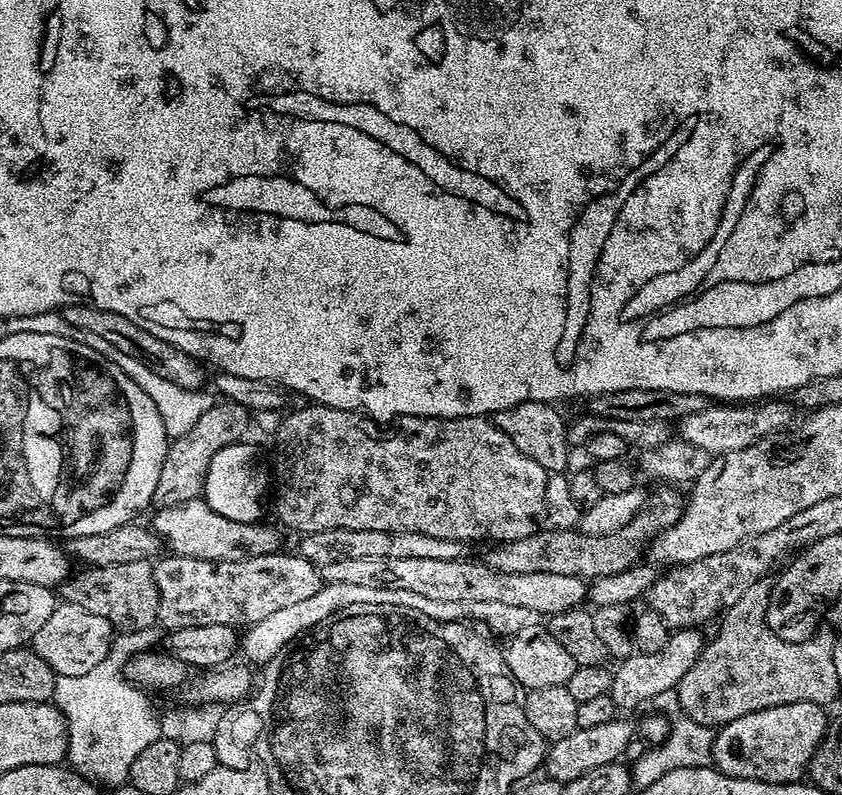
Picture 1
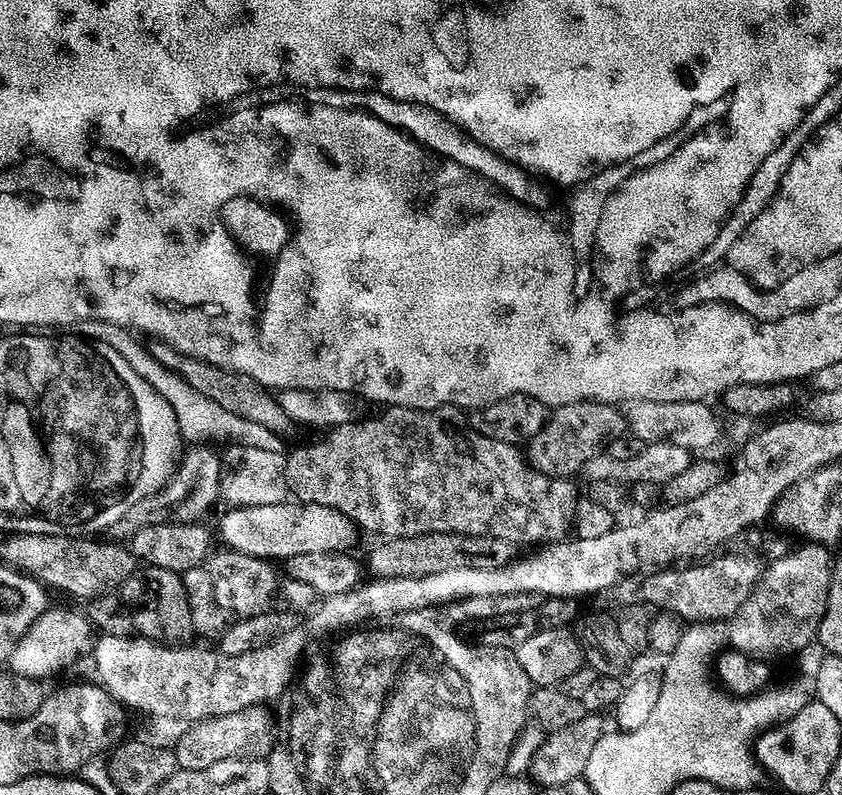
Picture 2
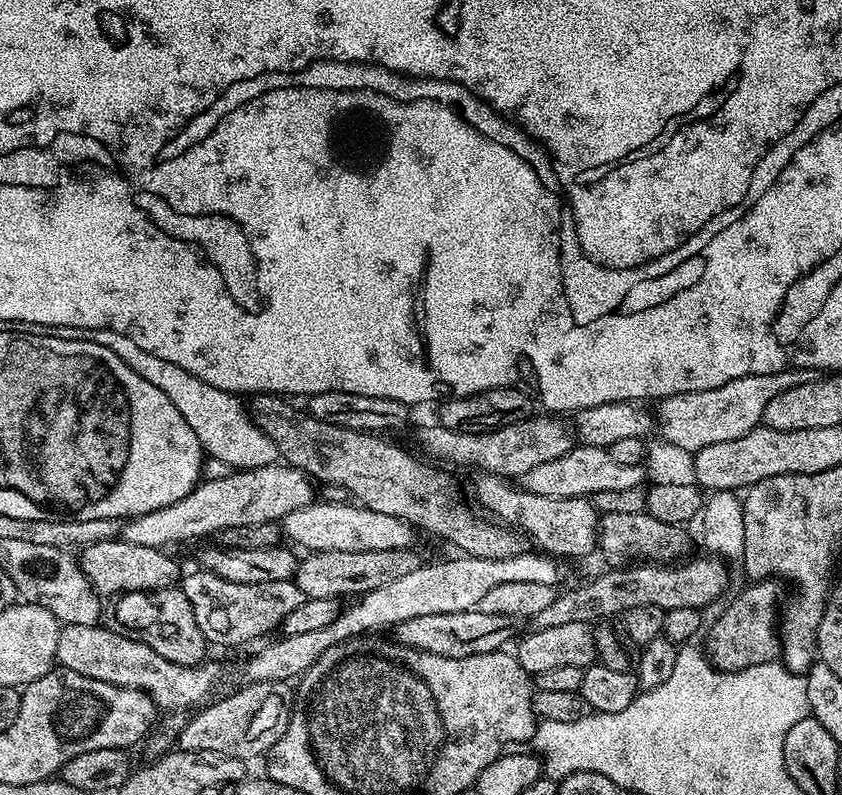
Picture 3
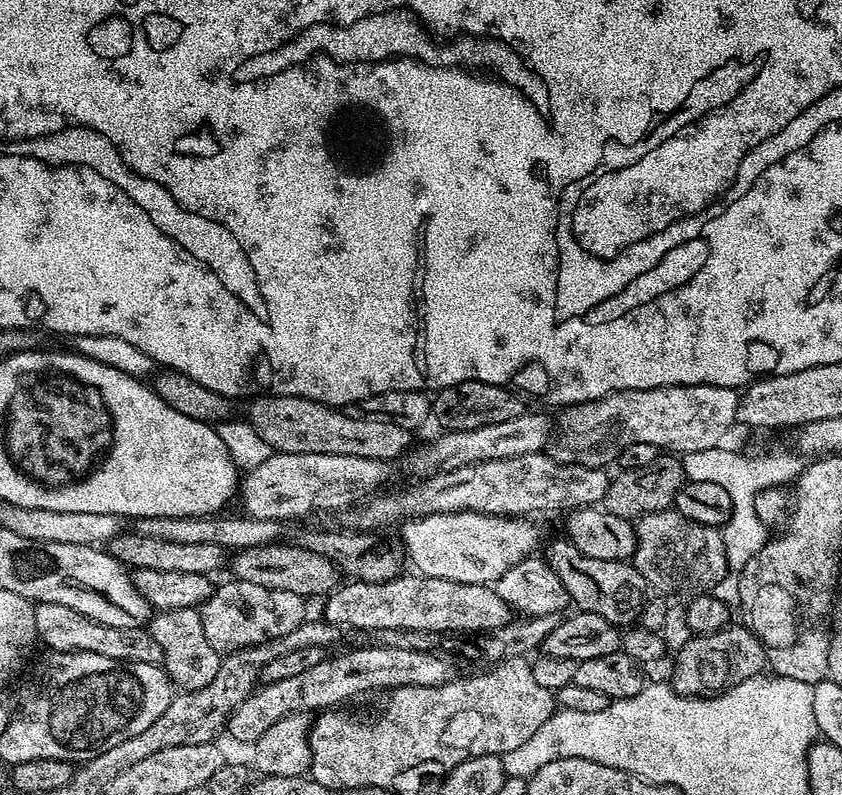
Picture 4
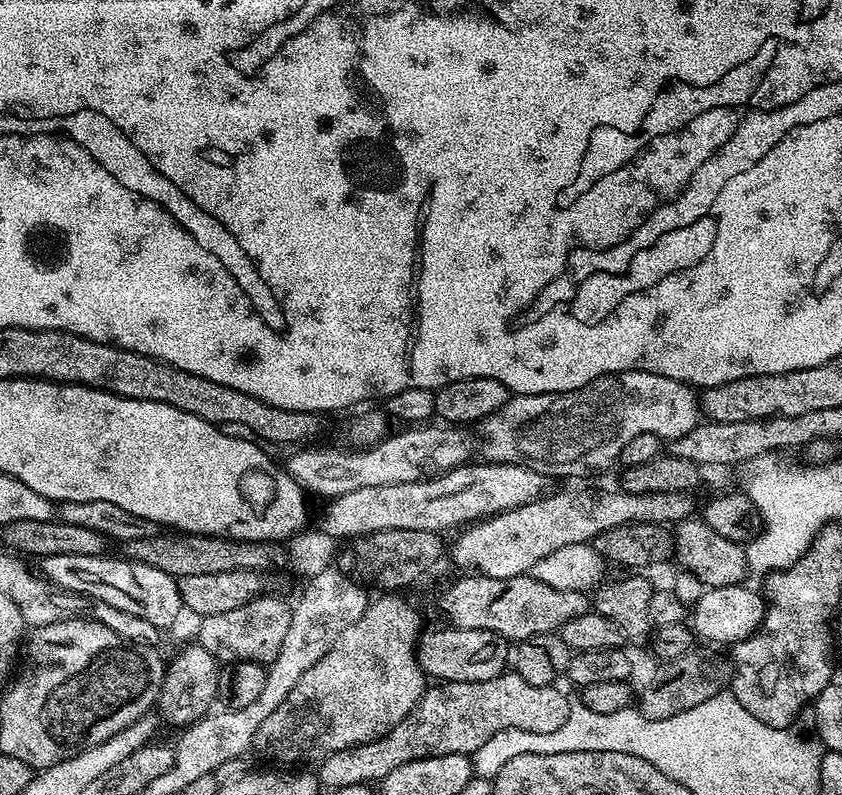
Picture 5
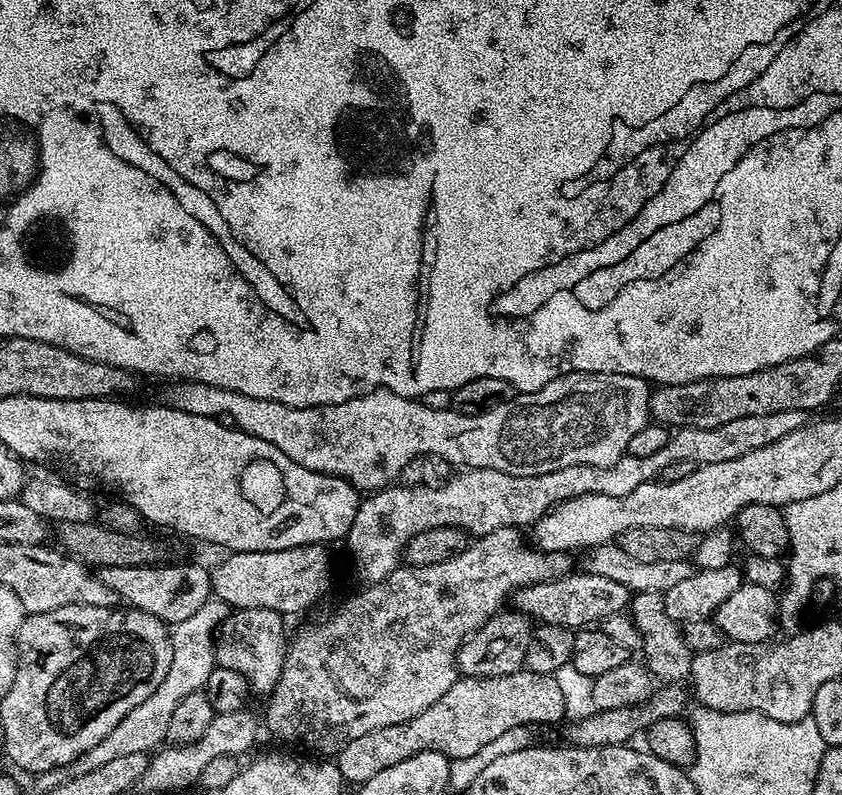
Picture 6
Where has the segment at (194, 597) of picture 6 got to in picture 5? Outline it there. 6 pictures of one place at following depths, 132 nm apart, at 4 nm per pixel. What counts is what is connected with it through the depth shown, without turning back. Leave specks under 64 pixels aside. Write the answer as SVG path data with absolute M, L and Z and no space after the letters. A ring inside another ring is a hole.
M62 554L61 556L43 557L42 575L51 584L57 584L59 588L64 588L67 592L79 592L81 596L89 597L93 600L106 602L106 606L115 606L118 610L126 610L126 614L134 614L138 618L146 618L155 628L167 630L182 613L180 602L180 585L177 577L166 574L162 570L154 570L154 566L146 566L137 560L119 558L115 560L112 554L103 556L71 556Z

